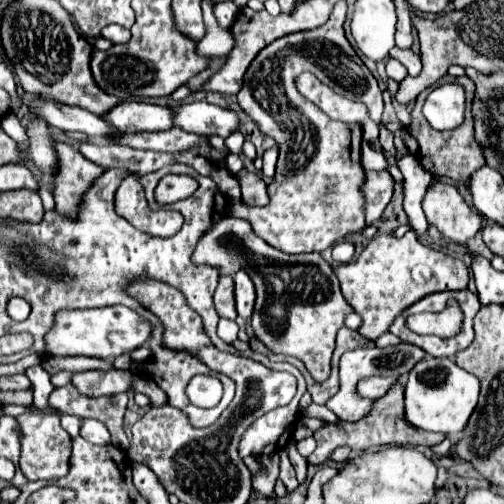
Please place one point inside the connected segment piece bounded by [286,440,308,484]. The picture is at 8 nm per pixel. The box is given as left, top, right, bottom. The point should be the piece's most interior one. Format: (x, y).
(296, 458)

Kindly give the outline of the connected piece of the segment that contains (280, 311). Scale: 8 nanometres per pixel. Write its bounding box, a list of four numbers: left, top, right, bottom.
[192,216,352,382]

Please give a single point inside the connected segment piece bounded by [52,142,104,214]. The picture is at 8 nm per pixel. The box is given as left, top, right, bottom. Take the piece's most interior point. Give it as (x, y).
(74, 173)

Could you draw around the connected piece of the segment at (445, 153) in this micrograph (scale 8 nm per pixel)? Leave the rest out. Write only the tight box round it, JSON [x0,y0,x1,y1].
[408,75,486,182]

